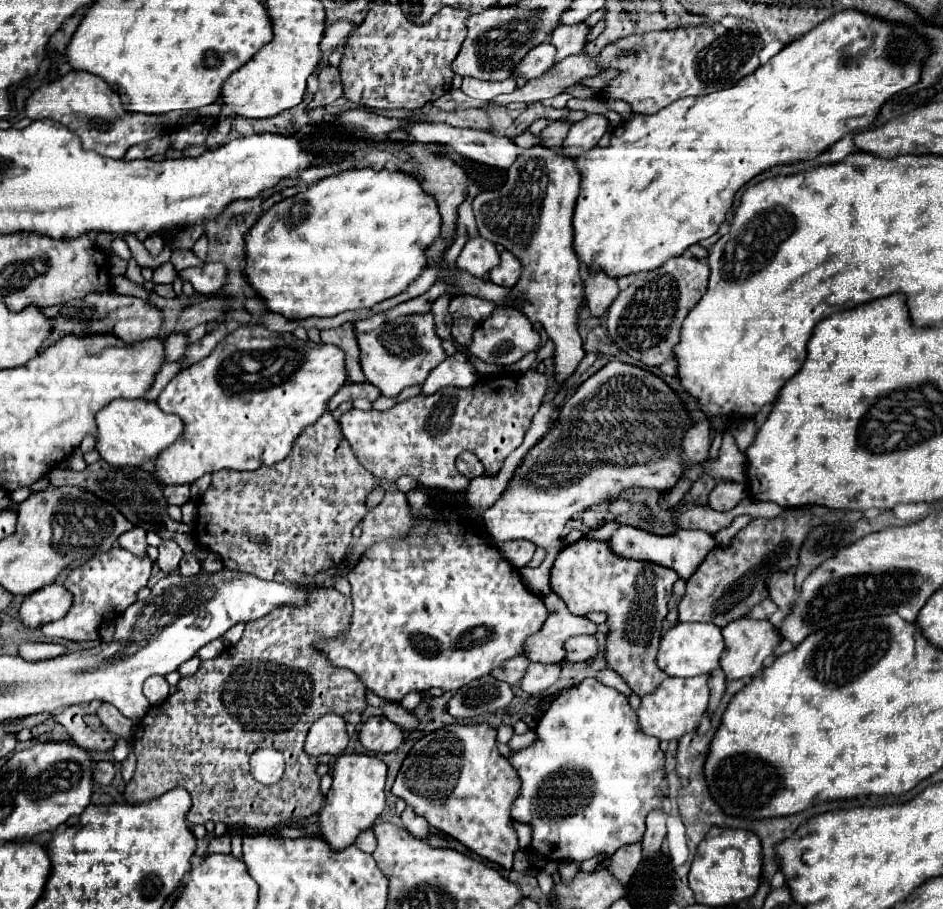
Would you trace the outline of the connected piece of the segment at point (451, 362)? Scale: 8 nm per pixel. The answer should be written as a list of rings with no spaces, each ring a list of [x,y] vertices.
[[[455,353],[439,363],[423,383],[423,393],[431,395],[443,387],[471,387],[479,381],[479,373],[465,353]]]

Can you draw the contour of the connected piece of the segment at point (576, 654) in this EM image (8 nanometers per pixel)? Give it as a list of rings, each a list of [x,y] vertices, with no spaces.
[[[573,637],[567,641],[565,661],[589,661],[597,655],[597,637]]]

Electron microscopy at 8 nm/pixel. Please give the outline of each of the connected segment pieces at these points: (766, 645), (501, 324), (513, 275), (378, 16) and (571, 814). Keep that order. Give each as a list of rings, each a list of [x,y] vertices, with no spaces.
[[[743,617],[727,625],[727,629],[723,629],[723,637],[725,651],[721,655],[721,669],[725,671],[727,679],[743,679],[759,675],[765,667],[765,659],[771,657],[775,653],[775,647],[781,643],[781,635],[771,621],[755,621],[749,617]]]
[[[497,307],[491,317],[481,321],[473,333],[473,343],[469,345],[469,351],[485,361],[485,363],[501,363],[501,365],[513,365],[519,359],[523,359],[527,353],[539,349],[539,333],[533,329],[531,321],[513,307]]]
[[[503,251],[501,253],[501,263],[491,269],[489,273],[489,279],[497,285],[503,285],[503,287],[513,287],[521,277],[521,265],[519,265],[519,259],[511,253],[511,251]]]
[[[375,3],[371,7],[371,11],[365,15],[365,21],[353,29],[351,37],[347,39],[347,47],[343,51],[339,71],[343,77],[345,97],[349,101],[353,101],[355,105],[361,105],[367,109],[409,109],[409,111],[413,111],[413,109],[421,109],[425,103],[435,101],[441,95],[445,95],[451,89],[451,81],[455,75],[451,71],[451,63],[457,57],[461,43],[465,39],[467,15],[469,13],[466,10],[443,7],[437,15],[431,17],[429,23],[415,25],[403,15],[399,5]]]
[[[587,677],[555,697],[535,731],[537,741],[527,749],[513,751],[509,757],[521,777],[521,793],[511,807],[511,817],[533,825],[531,849],[551,861],[573,859],[583,863],[597,853],[613,855],[619,847],[639,841],[645,831],[647,813],[659,805],[663,807],[661,789],[667,785],[667,773],[659,741],[639,733],[629,699],[617,689]]]

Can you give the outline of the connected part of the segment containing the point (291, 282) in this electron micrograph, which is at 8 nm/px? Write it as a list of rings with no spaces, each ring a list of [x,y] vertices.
[[[349,169],[341,171],[335,175],[329,175],[315,185],[309,185],[303,193],[297,193],[295,197],[283,199],[281,203],[273,205],[269,211],[261,215],[261,219],[253,225],[253,229],[245,235],[247,243],[247,255],[249,255],[249,269],[247,279],[249,285],[265,299],[267,307],[271,311],[277,311],[285,317],[333,317],[343,311],[351,309],[361,309],[361,307],[373,307],[385,299],[391,299],[399,293],[403,293],[427,267],[427,247],[439,237],[441,233],[441,217],[439,217],[439,207],[435,205],[435,197],[429,193],[423,193],[423,185],[419,185],[419,179],[415,175],[403,173],[403,171],[387,171],[387,169]]]

